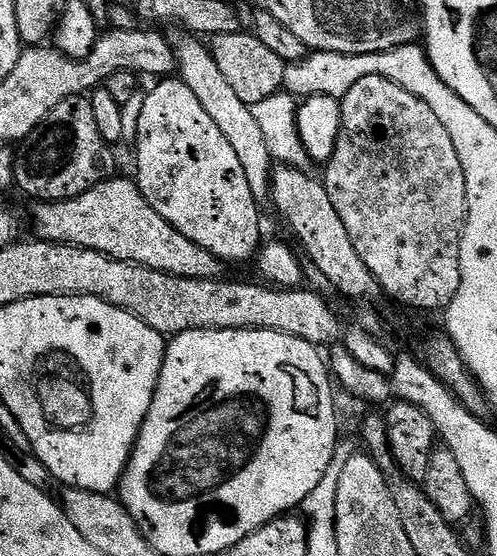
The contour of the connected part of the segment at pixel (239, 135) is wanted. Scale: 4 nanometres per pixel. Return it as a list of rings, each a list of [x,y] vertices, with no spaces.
[[[188,32],[180,36],[182,38],[178,42],[172,43],[173,54],[177,58],[176,73],[179,75],[179,80],[187,84],[191,92],[195,92],[195,97],[199,100],[199,104],[203,104],[207,116],[215,120],[219,132],[227,136],[227,144],[235,148],[235,156],[239,156],[239,164],[243,164],[243,176],[247,176],[247,184],[251,184],[251,192],[257,203],[268,203],[271,198],[271,171],[275,163],[267,148],[267,140],[259,128],[259,123],[255,120],[252,106],[243,104],[243,100],[235,96],[223,72],[219,72],[219,64],[215,64],[212,54],[209,53],[208,45],[200,37]]]

